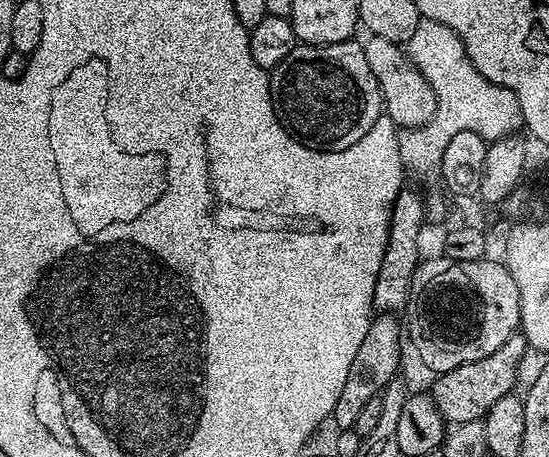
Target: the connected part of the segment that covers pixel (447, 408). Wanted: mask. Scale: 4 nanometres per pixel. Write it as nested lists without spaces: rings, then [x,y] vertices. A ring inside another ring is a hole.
[[[517,332],[494,351],[494,355],[486,355],[486,359],[478,359],[474,363],[466,363],[462,367],[454,367],[450,371],[439,374],[435,378],[430,396],[435,401],[438,411],[444,416],[449,426],[471,421],[483,421],[484,417],[498,403],[498,399],[509,396],[516,385],[516,376],[520,373],[520,364],[524,361],[524,352],[530,346],[523,333]]]

